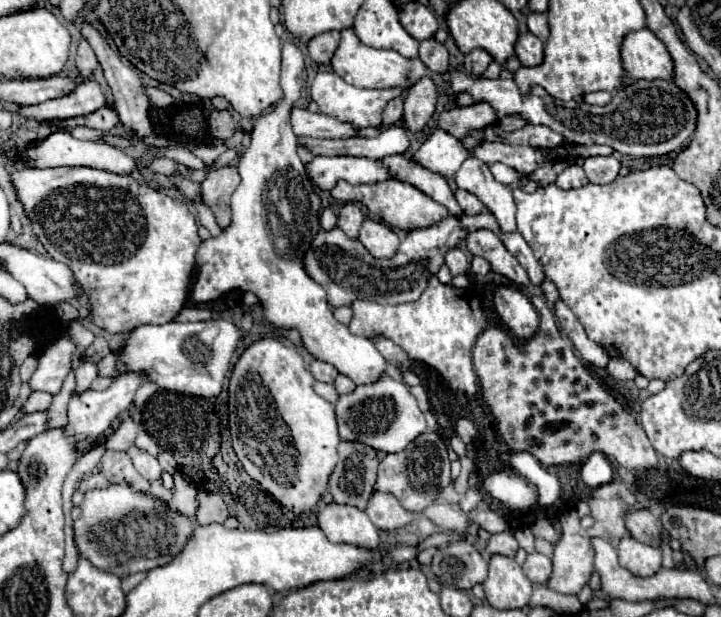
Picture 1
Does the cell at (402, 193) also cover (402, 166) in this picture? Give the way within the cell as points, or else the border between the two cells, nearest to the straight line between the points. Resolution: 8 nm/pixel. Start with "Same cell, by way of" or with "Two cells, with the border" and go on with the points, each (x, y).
Two cells, with the border (390, 177), (415, 186), (415, 188), (421, 190), (423, 194), (432, 198), (435, 202), (445, 206), (450, 215)

